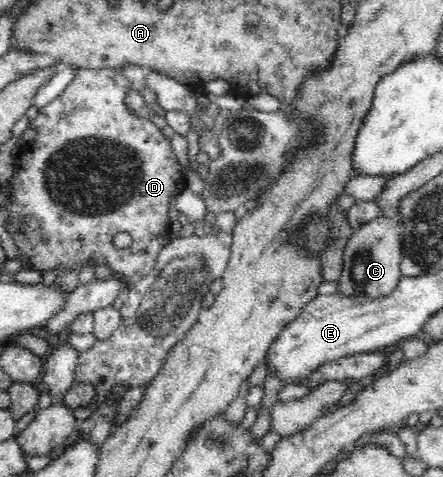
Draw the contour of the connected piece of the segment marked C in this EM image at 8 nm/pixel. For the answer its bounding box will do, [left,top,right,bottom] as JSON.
[338,212,404,299]

